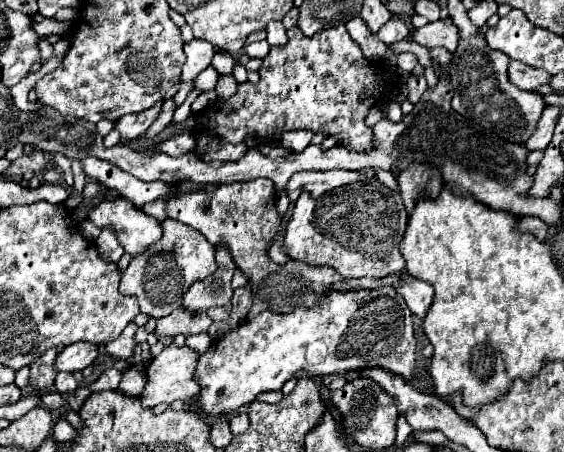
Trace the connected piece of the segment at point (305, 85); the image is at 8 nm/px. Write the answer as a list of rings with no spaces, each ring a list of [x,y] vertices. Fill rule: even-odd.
[[[344,25],[322,29],[312,37],[306,37],[298,27],[290,27],[288,43],[284,47],[272,47],[270,53],[264,57],[258,73],[258,83],[238,83],[236,95],[222,99],[224,105],[220,109],[210,109],[210,115],[206,119],[202,117],[202,113],[192,113],[190,121],[198,129],[198,133],[194,135],[216,135],[220,137],[220,147],[224,147],[228,143],[242,143],[246,137],[252,137],[258,143],[270,143],[276,141],[276,135],[282,131],[306,129],[312,133],[328,133],[332,139],[338,139],[338,145],[346,149],[370,151],[374,149],[374,129],[366,125],[366,115],[372,107],[382,105],[386,99],[394,97],[400,91],[400,75],[394,69],[388,69],[384,61],[368,61],[362,55],[360,47],[350,39]],[[362,93],[366,93],[364,101],[360,101]]]

